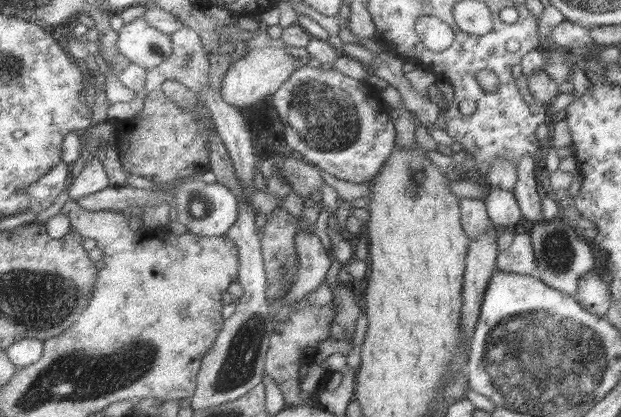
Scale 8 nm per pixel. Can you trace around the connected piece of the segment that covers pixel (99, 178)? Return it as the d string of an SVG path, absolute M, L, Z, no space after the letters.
M89 157L82 172L74 179L69 187L69 200L78 201L87 195L103 191L111 185L111 179L97 157Z

